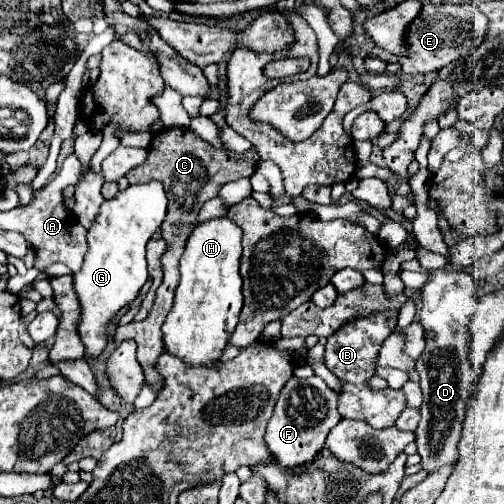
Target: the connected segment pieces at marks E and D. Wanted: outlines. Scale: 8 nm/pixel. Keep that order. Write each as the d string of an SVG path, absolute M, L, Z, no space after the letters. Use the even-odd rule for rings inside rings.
M429 4L429 6L423 6L421 14L409 26L409 32L407 32L409 58L397 58L393 54L383 52L379 46L375 46L373 56L379 56L387 62L399 62L403 72L427 74L475 50L485 40L487 26L489 26L489 20L485 20L485 14L481 14L475 4L439 4L439 6Z
M431 270L429 284L421 292L421 314L419 322L425 330L435 332L435 338L427 340L427 346L417 360L417 372L421 376L423 404L421 422L415 430L421 466L427 472L439 470L445 464L457 460L457 442L461 440L461 426L467 416L465 404L473 392L475 374L469 366L469 332L467 324L475 312L475 280L467 272Z

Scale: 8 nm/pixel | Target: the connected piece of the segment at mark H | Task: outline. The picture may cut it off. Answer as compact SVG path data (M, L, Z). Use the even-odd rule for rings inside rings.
M211 218L199 224L187 240L181 256L181 282L175 292L175 304L161 332L167 352L189 366L215 368L221 364L221 354L229 344L243 306L243 280L239 274L241 250L241 228L227 218Z

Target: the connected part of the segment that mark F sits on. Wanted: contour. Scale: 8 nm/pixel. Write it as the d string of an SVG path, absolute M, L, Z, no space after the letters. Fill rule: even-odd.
M319 376L289 378L275 400L273 416L265 430L265 444L281 464L289 468L301 466L319 454L329 430L339 420L341 416L337 414L337 392L331 390L325 380Z

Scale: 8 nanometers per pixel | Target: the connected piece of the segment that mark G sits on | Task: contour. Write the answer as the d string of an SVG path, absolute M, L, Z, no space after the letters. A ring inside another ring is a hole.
M149 182L149 184L135 184L129 186L123 192L117 192L115 198L105 200L101 204L101 212L97 214L97 220L93 222L93 228L87 230L87 254L83 260L81 270L73 276L73 288L77 294L77 300L81 304L81 316L77 322L79 338L85 346L85 360L97 360L109 342L109 322L117 316L117 312L125 306L129 306L143 288L147 280L147 260L145 260L145 244L153 236L155 230L159 230L161 222L167 214L167 198L163 192L161 182Z

